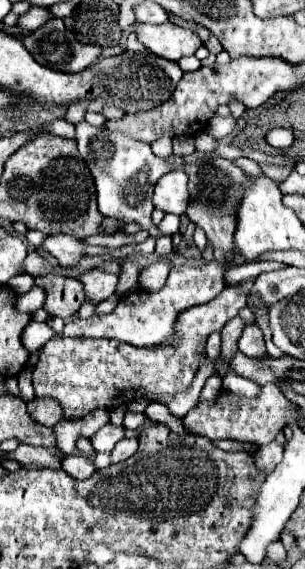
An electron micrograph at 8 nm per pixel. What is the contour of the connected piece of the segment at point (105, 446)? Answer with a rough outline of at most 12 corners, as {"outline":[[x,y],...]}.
{"outline":[[111,422],[91,436],[97,452],[111,452],[123,438],[123,428]]}

